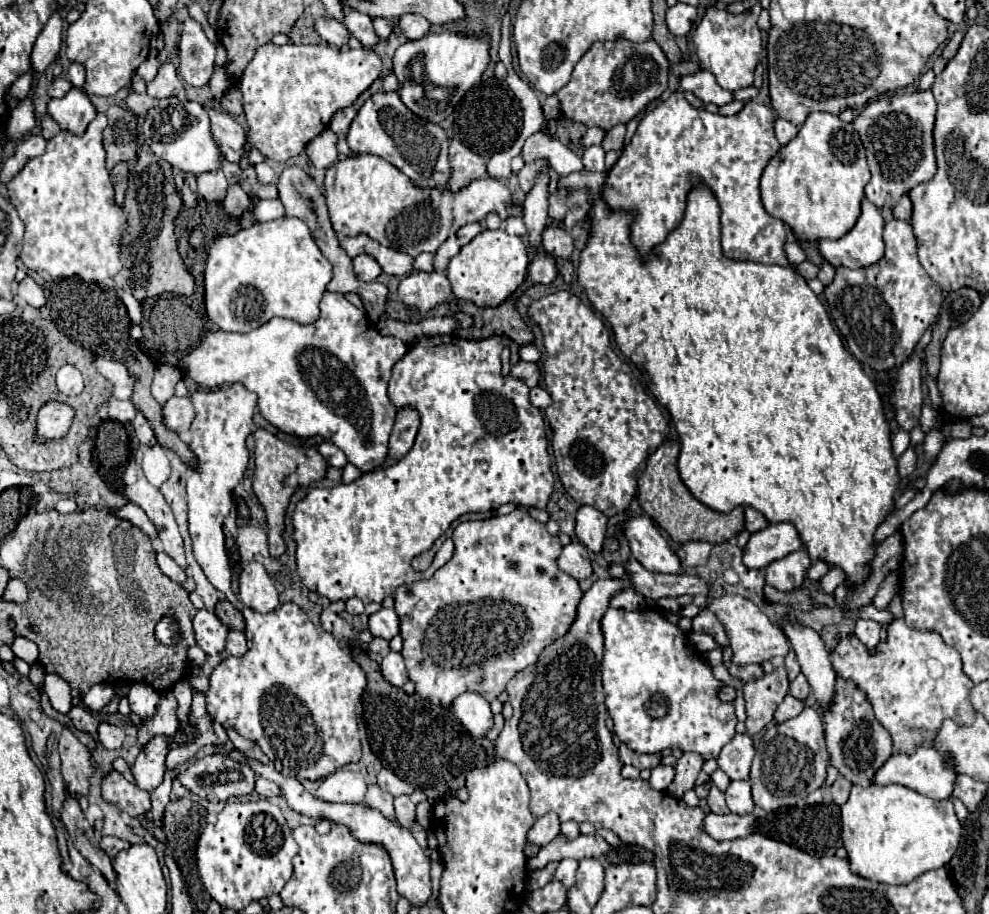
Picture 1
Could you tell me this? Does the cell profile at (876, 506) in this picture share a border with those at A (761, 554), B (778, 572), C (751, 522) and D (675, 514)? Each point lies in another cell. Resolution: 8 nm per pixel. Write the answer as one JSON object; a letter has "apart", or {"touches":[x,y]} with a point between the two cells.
{"A":{"touches":[794,527]},"B":{"touches":[808,553]},"C":{"touches":[758,511]},"D":{"touches":[692,493]}}

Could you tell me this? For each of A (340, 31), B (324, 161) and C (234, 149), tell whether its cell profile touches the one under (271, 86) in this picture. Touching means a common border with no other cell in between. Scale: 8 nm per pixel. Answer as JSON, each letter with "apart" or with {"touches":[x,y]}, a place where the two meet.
{"A":{"touches":[330,44]},"B":{"touches":[314,137]},"C":{"touches":[247,139]}}

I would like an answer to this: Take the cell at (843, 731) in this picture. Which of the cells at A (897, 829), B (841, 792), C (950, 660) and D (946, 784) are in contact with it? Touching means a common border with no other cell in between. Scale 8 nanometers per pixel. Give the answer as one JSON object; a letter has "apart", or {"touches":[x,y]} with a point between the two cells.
{"A":{"touches":[864,787]},"B":{"touches":[846,778]},"C":{"touches":[872,709]},"D":{"touches":[882,765]}}

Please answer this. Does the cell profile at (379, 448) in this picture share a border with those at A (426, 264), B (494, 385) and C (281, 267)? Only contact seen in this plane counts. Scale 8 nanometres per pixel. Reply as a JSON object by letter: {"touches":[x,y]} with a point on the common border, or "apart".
{"A":"apart","B":{"touches":[388,380]},"C":{"touches":[275,317]}}

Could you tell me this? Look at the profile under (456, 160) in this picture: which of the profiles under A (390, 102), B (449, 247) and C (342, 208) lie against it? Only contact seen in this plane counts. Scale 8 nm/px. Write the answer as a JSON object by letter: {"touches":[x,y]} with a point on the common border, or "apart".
{"A":{"touches":[448,163]},"B":"apart","C":{"touches":[465,185]}}

